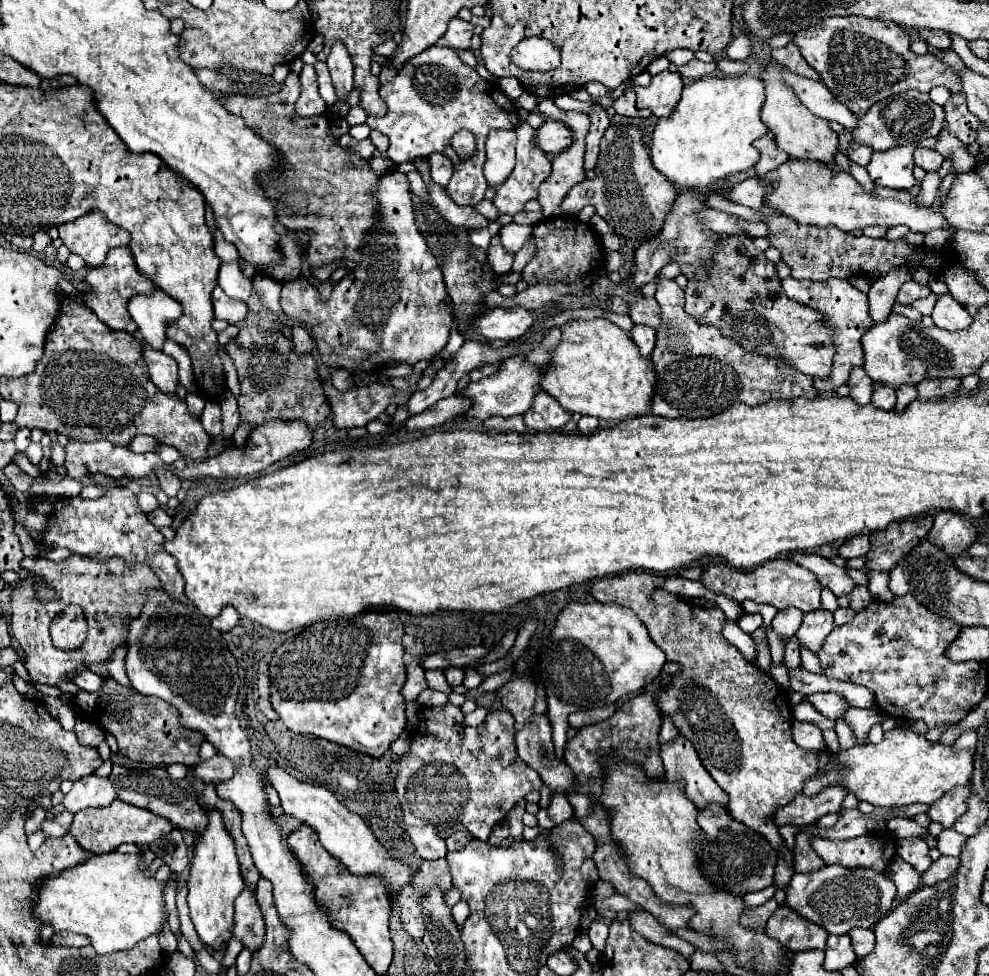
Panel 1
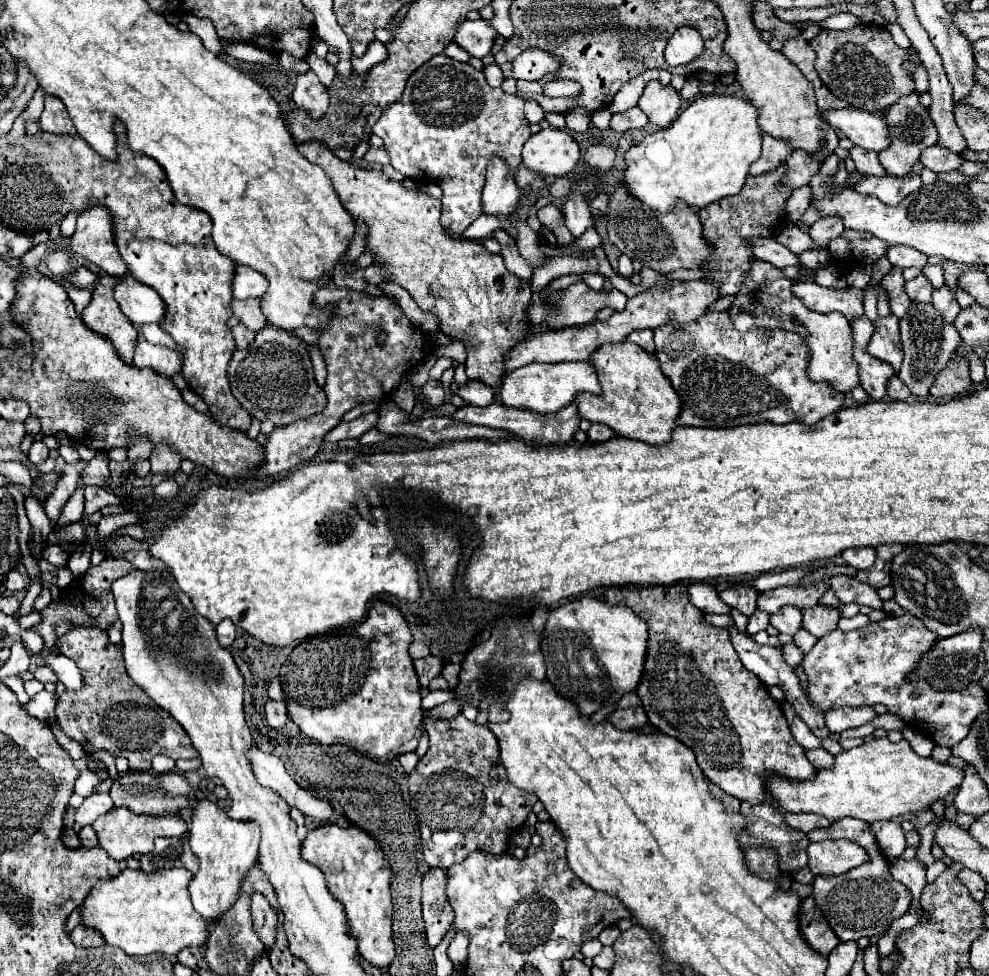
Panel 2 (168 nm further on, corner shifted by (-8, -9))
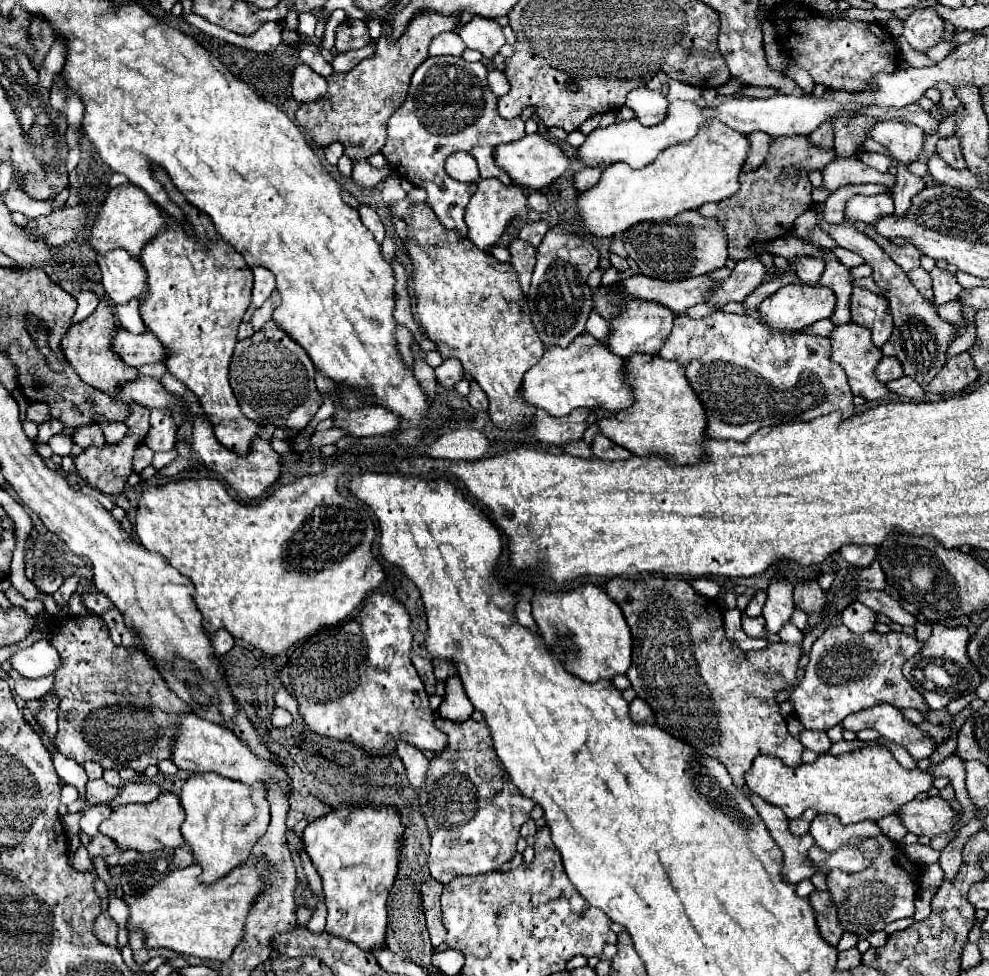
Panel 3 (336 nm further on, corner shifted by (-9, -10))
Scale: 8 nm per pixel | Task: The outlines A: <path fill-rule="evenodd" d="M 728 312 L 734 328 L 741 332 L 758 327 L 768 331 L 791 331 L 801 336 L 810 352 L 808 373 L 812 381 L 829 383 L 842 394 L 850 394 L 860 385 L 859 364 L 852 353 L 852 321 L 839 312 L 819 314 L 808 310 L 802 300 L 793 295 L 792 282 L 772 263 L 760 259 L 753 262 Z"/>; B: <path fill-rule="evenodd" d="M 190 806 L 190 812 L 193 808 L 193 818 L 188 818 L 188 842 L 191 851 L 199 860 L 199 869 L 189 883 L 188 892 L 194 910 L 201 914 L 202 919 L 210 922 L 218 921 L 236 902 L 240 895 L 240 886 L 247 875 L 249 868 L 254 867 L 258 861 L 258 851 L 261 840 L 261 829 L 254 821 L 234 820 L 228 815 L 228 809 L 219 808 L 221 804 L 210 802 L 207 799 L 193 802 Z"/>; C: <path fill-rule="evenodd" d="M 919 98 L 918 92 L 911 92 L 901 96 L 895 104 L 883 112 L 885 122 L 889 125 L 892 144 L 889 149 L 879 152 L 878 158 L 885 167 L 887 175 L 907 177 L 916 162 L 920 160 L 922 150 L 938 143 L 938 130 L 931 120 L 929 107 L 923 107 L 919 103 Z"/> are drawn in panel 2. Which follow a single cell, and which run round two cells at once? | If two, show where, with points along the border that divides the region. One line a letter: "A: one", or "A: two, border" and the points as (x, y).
A: one
B: one
C: one

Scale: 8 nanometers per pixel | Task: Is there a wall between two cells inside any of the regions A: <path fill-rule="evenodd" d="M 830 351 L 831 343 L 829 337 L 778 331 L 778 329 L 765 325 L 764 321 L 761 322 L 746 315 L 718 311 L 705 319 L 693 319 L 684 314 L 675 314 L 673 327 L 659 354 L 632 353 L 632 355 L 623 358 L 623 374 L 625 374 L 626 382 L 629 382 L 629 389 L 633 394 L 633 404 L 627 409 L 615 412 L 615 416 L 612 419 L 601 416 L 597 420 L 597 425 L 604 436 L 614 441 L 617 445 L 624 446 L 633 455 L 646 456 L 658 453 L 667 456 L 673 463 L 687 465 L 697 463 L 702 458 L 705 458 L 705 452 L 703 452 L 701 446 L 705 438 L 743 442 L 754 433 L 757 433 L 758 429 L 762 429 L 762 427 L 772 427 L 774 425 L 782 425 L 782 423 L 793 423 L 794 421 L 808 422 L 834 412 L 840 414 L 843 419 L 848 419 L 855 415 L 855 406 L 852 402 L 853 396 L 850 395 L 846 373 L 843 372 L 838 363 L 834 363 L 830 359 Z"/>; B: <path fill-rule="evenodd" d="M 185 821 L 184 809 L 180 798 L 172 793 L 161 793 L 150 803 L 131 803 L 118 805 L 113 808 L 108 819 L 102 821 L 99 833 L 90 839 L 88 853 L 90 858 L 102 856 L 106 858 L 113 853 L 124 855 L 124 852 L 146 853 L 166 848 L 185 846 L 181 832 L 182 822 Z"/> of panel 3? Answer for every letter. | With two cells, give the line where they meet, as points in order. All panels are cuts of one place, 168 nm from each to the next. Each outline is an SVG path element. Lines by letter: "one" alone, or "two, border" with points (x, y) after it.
A: two, border (658, 354), (676, 361), (681, 366), (704, 411), (705, 437)
B: two, border (99, 832), (105, 834), (124, 851)

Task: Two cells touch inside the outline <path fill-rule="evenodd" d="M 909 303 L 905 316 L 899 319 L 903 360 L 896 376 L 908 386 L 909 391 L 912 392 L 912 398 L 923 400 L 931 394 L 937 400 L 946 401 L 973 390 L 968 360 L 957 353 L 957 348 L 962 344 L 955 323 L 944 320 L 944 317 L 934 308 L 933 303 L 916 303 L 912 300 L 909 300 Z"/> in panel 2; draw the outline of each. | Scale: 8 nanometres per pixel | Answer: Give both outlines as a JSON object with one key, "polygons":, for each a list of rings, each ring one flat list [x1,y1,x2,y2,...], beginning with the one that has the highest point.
{"polygons":[[[909,300,910,306,903,318,899,319,900,339,903,351,901,369,896,376,908,386,913,399,925,399,941,370,957,354,961,337,955,323,944,320,933,303,916,303]],[[959,353,949,360,939,372,930,388,930,394,937,400,948,400,973,390,968,360]]]}

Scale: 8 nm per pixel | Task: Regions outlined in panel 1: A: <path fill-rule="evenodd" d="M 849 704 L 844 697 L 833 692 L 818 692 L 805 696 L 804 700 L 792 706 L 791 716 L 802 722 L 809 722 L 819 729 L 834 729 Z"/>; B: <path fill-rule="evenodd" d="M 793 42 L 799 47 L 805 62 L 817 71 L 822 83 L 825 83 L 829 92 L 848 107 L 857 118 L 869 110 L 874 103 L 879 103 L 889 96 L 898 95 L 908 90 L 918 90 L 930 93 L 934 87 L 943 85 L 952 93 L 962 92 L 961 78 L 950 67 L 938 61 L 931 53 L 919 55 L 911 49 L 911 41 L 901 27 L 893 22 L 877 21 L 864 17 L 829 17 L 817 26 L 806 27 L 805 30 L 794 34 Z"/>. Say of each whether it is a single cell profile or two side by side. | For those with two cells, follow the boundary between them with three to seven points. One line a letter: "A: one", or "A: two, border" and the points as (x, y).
A: two, border (804, 700), (806, 699), (826, 717), (835, 720)
B: one

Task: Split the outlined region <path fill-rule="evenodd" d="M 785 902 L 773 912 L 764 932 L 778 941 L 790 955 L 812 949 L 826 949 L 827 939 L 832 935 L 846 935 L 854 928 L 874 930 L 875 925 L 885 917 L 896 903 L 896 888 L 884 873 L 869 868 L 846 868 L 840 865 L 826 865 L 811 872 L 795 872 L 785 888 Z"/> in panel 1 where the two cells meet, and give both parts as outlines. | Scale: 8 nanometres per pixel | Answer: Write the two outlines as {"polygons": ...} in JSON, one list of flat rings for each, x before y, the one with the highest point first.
{"polygons":[[[826,865,821,869,811,872,795,872,789,885,785,888,785,902,783,905,789,907,797,915,808,919,823,927,827,933,832,935,846,935,854,928,865,928,874,930,875,925,882,917,885,917,896,903,896,888,893,881,884,873,872,871,869,868,846,868,840,865]],[[783,904,769,917,764,932,790,955,812,949,825,950,830,935,823,927,803,919]]]}

